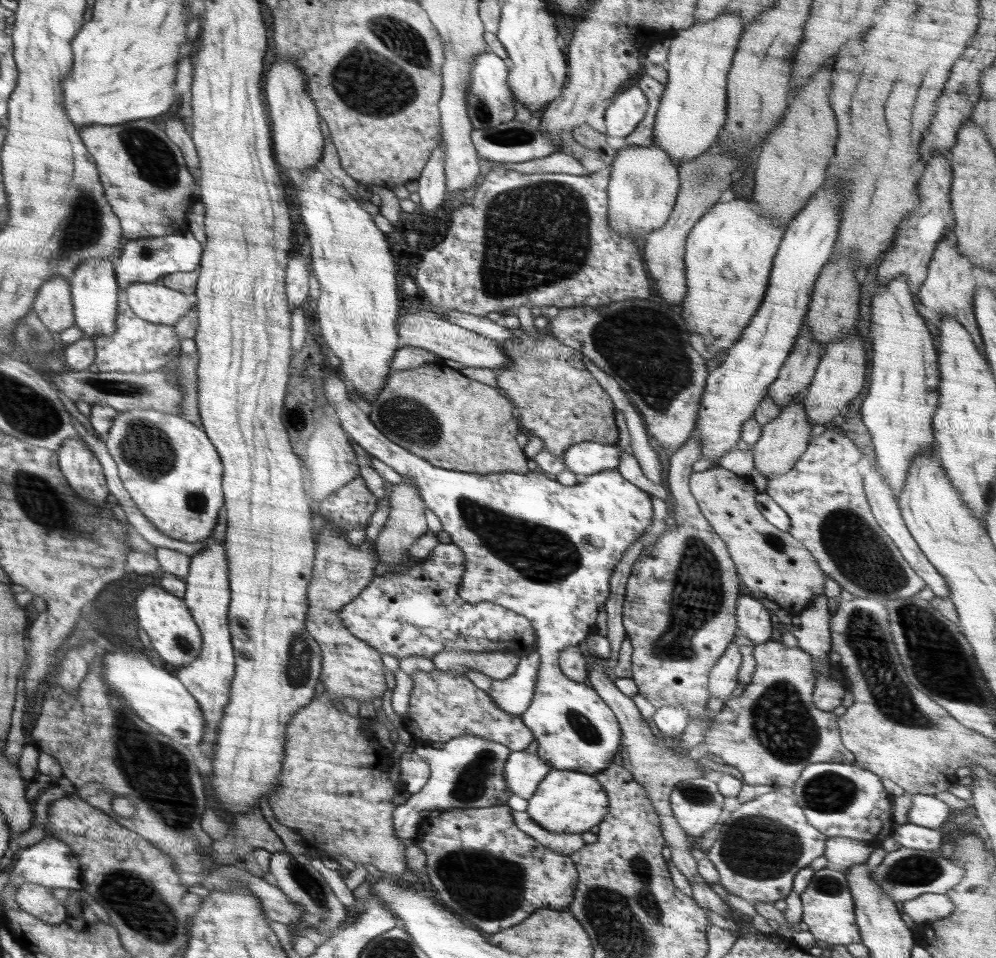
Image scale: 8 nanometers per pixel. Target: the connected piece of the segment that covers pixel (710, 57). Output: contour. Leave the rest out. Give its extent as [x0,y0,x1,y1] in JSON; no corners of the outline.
[652,11,743,165]

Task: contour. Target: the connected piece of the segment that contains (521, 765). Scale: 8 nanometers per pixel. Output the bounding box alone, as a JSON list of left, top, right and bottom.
[504,750,552,801]

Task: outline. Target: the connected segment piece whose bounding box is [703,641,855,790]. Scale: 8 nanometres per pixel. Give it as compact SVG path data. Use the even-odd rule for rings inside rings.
M766 641L755 645L753 650L755 671L750 683L738 697L728 698L722 710L713 718L705 731L704 744L708 751L720 757L726 765L742 773L742 781L748 785L793 788L802 770L814 762L855 763L850 750L842 746L836 716L832 711L818 710L813 703L815 688L814 662L810 654L797 647L786 647L779 641Z

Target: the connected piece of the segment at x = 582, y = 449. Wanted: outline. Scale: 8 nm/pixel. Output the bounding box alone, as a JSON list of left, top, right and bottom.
[562,442,620,476]

